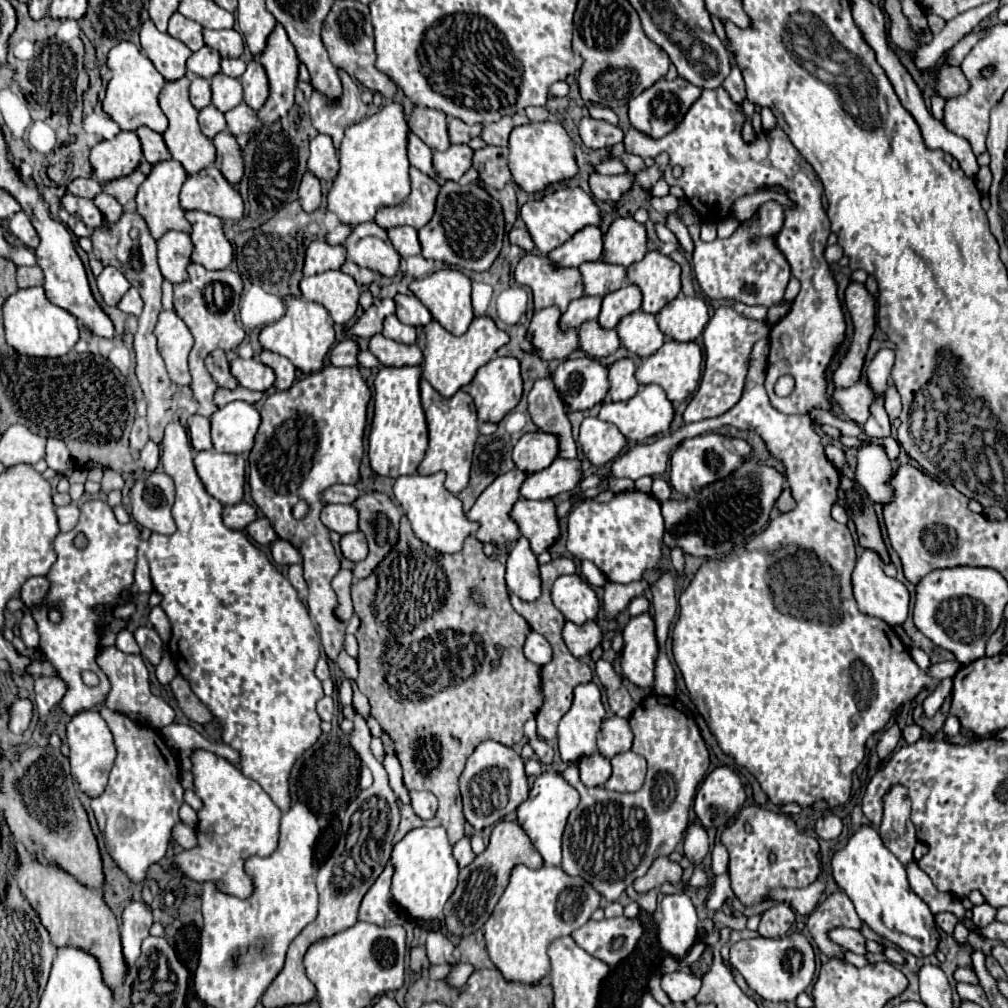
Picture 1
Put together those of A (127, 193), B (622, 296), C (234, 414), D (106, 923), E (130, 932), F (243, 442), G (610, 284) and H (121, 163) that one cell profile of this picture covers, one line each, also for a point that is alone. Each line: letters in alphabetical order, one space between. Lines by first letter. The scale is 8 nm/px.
A
B
C F
D
E
G
H

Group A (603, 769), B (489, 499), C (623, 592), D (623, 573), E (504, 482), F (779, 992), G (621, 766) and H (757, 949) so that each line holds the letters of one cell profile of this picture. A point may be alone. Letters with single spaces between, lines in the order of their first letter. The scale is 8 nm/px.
A
B E
C
D
F H
G

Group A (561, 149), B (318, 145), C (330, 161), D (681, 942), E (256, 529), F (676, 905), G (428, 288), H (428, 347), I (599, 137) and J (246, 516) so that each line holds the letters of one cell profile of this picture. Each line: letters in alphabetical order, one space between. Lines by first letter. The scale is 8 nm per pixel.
A
B C
D F
E
G
H
I
J

